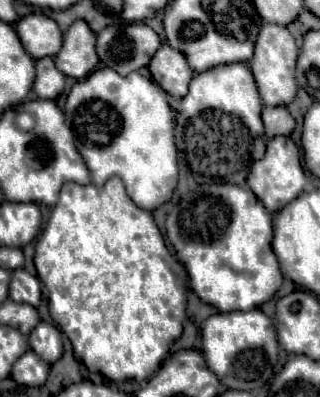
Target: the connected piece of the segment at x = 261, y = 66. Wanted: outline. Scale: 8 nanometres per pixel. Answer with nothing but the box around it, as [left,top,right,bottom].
[251,23,297,107]

